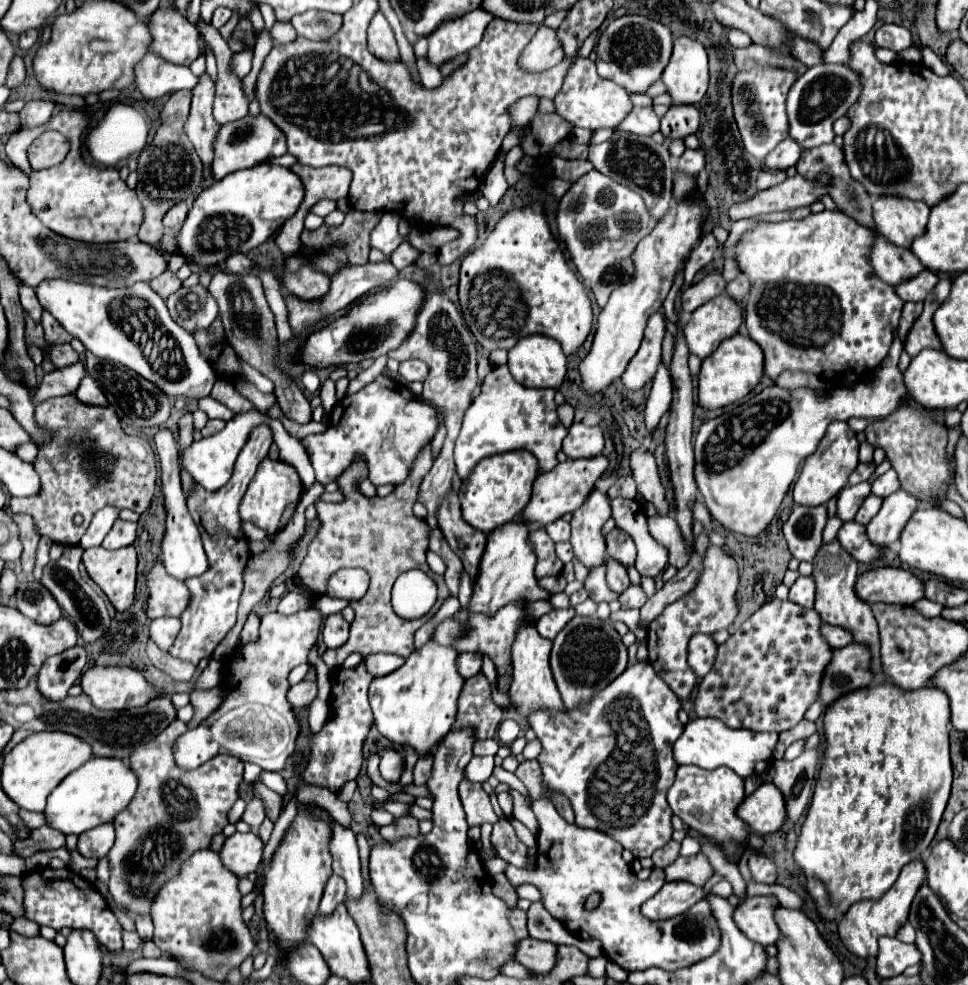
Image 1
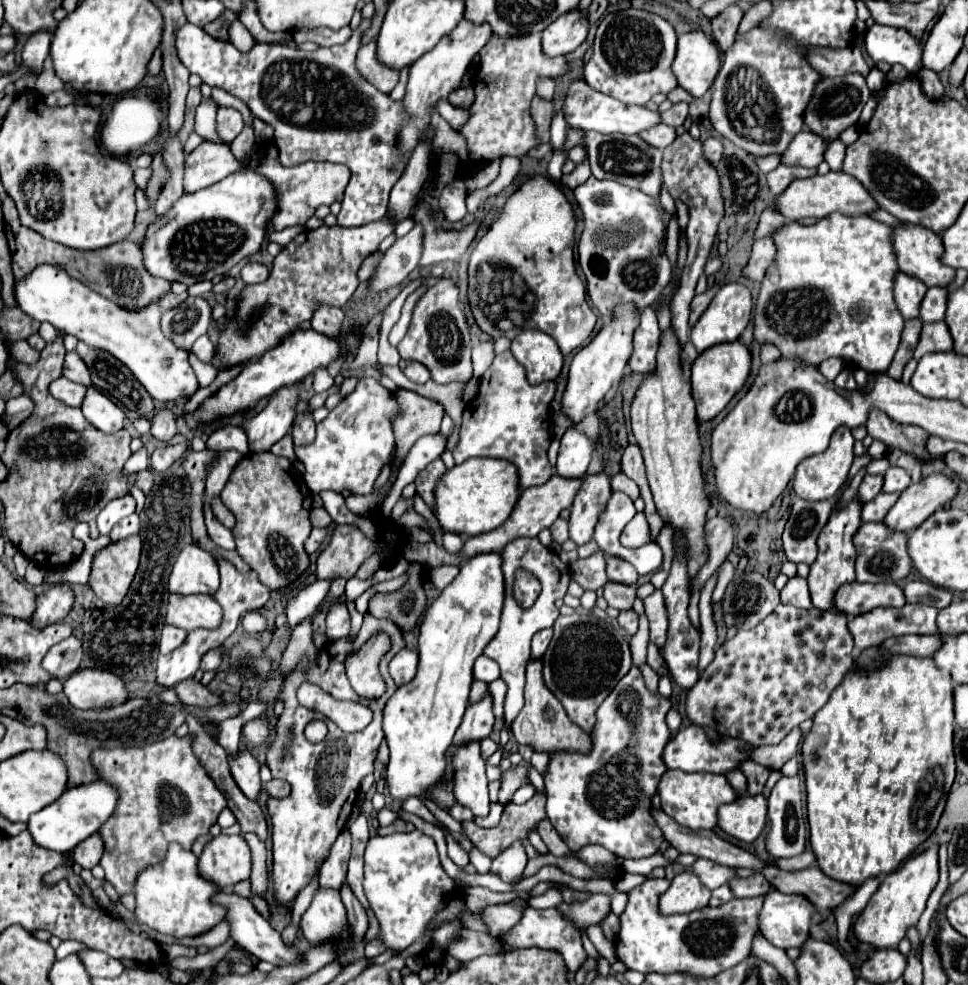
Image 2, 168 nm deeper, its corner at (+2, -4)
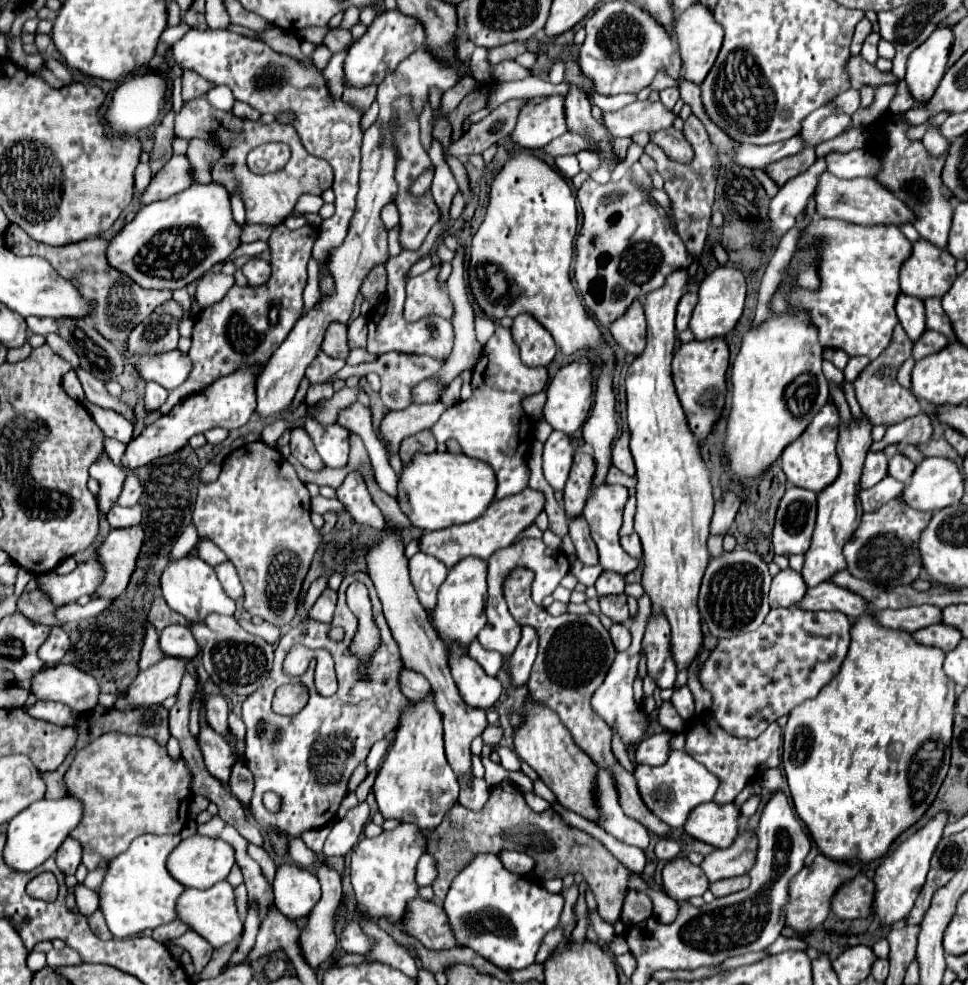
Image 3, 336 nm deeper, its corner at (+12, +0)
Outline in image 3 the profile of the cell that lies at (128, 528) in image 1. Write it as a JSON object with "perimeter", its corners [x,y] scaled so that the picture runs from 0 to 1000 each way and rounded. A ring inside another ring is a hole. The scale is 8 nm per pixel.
{"perimeter":[[[140,512],[136,516],[128,514],[118,514],[112,520],[112,530],[116,536],[130,536],[130,534],[140,534],[147,528],[147,514]]]}

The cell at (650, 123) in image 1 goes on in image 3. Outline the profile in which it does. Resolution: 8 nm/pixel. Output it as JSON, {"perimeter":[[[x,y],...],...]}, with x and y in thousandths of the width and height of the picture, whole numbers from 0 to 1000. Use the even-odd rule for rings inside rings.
{"perimeter":[[[690,130],[690,132],[682,132],[682,134],[674,134],[671,142],[678,144],[680,148],[684,148],[684,152],[698,164],[715,164],[715,148],[713,144],[707,140],[707,134],[698,132],[698,130]]]}

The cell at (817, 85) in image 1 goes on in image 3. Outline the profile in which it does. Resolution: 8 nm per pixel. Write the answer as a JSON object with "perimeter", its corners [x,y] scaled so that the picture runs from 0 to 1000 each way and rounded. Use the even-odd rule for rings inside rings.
{"perimeter":[[[878,89],[878,91],[870,93],[868,97],[864,97],[864,99],[860,102],[860,106],[866,108],[866,110],[870,110],[874,116],[882,116],[882,114],[888,110],[888,93]]]}

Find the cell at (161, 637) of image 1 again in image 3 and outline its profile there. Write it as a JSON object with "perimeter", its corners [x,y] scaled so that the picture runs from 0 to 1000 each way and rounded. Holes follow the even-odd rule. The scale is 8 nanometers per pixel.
{"perimeter":[[[174,636],[165,642],[165,658],[174,666],[200,668],[207,662],[207,656],[194,636]]]}

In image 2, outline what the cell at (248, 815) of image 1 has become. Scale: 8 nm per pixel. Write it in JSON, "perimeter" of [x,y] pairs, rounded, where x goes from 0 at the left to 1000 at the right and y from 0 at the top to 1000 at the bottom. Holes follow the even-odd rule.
{"perimeter":[[[252,847],[254,855],[260,861],[260,904],[269,910],[273,910],[277,902],[277,885],[275,885],[275,859],[264,847]]]}

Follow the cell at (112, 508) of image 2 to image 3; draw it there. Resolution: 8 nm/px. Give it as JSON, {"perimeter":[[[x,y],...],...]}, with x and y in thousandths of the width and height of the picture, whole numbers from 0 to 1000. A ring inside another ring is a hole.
{"perimeter":[[[134,479],[132,485],[130,485],[130,489],[128,489],[128,495],[126,495],[126,502],[122,506],[122,512],[124,514],[138,514],[138,512],[143,512],[145,504],[147,504],[145,485],[138,479]]]}

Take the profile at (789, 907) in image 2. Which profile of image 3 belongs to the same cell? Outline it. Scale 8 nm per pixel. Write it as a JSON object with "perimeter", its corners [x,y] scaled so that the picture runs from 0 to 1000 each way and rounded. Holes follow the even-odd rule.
{"perimeter":[[[845,867],[839,879],[831,879],[822,891],[816,895],[816,916],[812,920],[812,940],[818,940],[824,946],[841,944],[847,940],[855,928],[857,928],[857,914],[860,908],[876,895],[876,891],[882,891],[890,879],[872,879],[872,875],[860,875],[860,871],[851,871],[851,867]]]}

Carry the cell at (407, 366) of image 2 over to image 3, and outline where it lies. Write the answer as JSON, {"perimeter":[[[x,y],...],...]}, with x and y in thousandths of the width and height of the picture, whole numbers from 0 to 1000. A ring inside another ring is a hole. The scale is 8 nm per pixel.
{"perimeter":[[[401,357],[390,361],[386,368],[382,370],[372,370],[368,374],[364,374],[364,380],[380,380],[380,378],[388,378],[395,384],[395,394],[393,394],[393,404],[397,408],[397,412],[401,416],[417,416],[426,410],[426,396],[428,392],[432,392],[436,386],[448,384],[455,374],[459,372],[459,368],[450,368],[450,363],[442,363],[442,361],[432,361],[432,359],[415,359],[415,357]]]}

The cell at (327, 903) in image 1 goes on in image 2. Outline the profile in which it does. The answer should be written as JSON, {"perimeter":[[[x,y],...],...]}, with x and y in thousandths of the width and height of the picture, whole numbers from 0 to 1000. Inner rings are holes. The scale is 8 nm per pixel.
{"perimeter":[[[355,843],[345,855],[339,873],[331,881],[331,902],[351,904],[357,891],[360,871],[362,871],[362,845]]]}

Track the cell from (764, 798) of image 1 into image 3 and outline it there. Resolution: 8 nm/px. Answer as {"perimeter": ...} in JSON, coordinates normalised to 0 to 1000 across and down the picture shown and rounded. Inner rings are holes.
{"perimeter":[[[723,816],[711,828],[707,845],[738,861],[752,861],[762,847],[764,822],[758,816]]]}

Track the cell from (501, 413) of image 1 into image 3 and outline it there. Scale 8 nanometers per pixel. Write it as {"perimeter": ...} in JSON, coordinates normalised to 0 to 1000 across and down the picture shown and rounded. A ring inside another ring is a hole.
{"perimeter":[[[512,329],[508,343],[500,351],[500,359],[488,378],[488,404],[481,408],[473,408],[463,414],[457,424],[446,432],[446,441],[450,449],[461,449],[463,445],[471,445],[479,455],[479,461],[486,465],[498,467],[508,473],[512,481],[512,508],[531,504],[545,493],[545,473],[543,463],[548,457],[550,432],[539,416],[539,404],[545,400],[554,400],[562,396],[567,381],[564,373],[548,374],[537,365],[537,355],[529,345],[527,333]]]}

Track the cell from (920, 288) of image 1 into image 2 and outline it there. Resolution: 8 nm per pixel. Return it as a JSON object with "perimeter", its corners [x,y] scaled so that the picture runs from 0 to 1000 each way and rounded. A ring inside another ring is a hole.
{"perimeter":[[[961,290],[959,296],[957,296],[957,301],[955,301],[955,305],[952,305],[952,313],[950,313],[952,327],[969,327],[969,325],[975,325],[977,303],[979,303],[977,292]]]}

